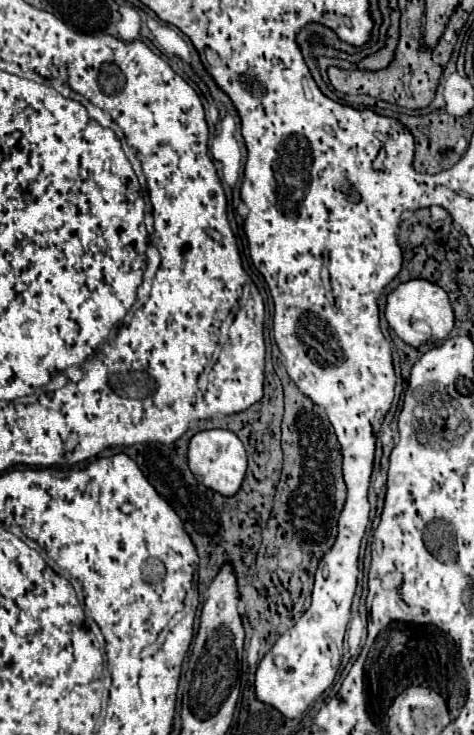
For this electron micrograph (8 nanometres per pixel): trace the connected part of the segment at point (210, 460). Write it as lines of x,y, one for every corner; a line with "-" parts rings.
229,430
199,432
189,442
189,468
203,486
219,492
221,496
235,496
245,480
245,470
247,470
245,448
241,440

